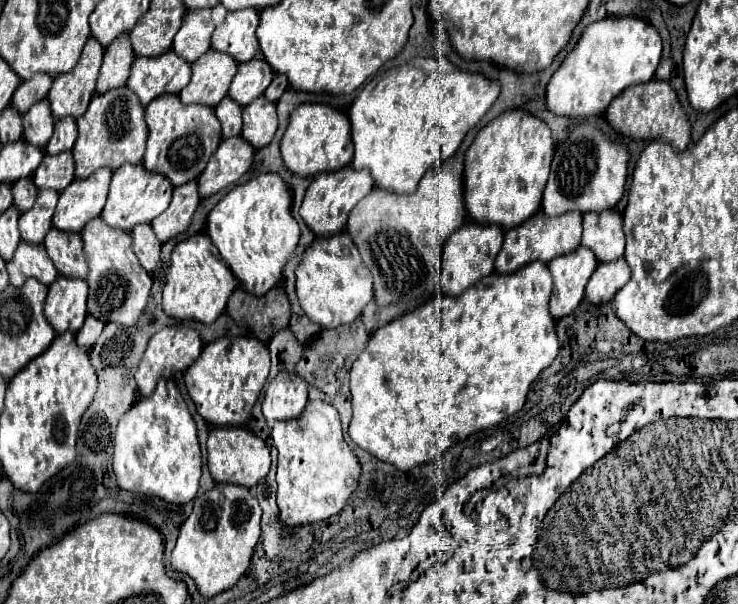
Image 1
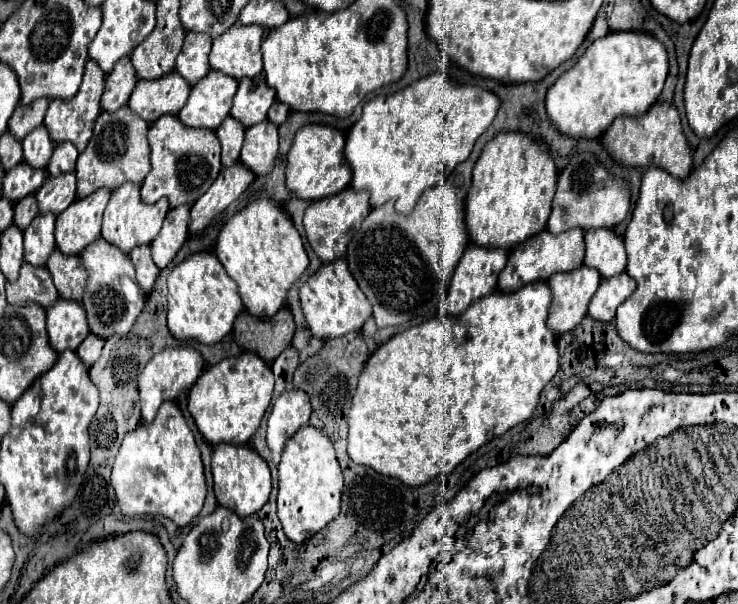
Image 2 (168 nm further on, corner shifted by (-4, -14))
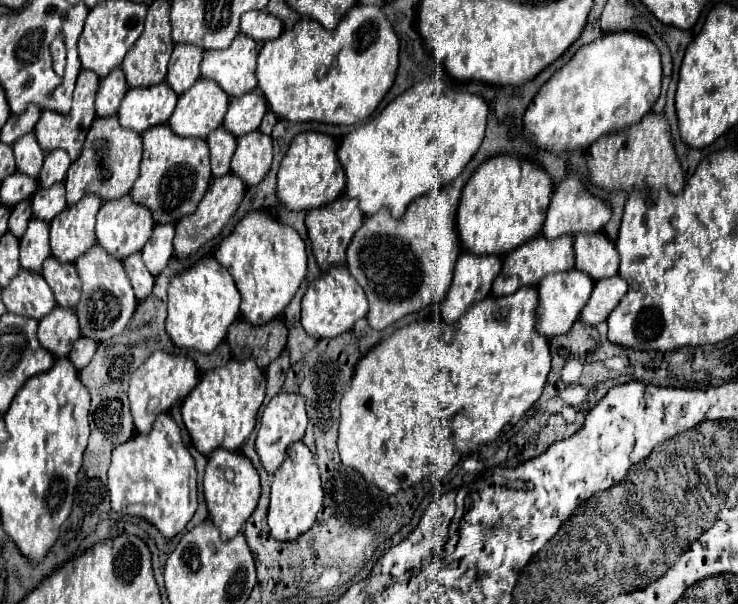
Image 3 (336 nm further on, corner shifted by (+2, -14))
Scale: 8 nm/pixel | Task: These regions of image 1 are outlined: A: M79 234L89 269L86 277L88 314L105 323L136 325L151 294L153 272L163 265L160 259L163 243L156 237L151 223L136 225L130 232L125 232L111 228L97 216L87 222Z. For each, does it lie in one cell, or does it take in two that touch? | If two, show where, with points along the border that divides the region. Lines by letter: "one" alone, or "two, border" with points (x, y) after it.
A: two, border (130, 232), (135, 256), (139, 263), (152, 273)

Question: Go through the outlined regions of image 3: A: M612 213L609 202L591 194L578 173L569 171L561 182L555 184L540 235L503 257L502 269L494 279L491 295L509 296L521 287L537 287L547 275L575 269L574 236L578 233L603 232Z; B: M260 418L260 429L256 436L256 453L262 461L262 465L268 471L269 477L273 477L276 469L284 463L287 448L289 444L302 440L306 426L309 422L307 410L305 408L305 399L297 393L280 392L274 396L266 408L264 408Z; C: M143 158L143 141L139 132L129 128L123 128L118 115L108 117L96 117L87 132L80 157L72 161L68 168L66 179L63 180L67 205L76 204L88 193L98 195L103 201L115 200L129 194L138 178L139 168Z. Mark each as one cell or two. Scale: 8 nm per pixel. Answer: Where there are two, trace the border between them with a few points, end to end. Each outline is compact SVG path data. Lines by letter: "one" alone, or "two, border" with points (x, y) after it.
A: two, border (540, 233), (550, 239), (565, 233), (573, 236)
B: one
C: one

